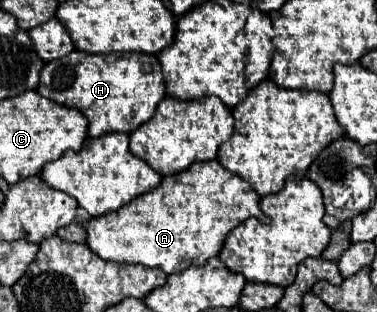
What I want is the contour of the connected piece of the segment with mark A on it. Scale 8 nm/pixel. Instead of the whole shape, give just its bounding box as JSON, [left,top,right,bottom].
[87,160,261,274]

